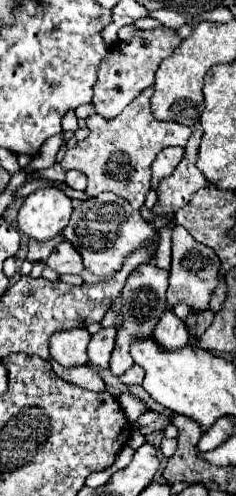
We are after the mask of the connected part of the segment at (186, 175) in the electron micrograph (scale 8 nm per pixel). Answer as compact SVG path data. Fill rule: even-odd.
M196 132L190 136L188 144L184 146L184 158L176 166L176 172L170 174L162 184L158 186L158 204L152 208L154 214L168 214L176 212L180 206L184 206L192 194L198 188L208 186L208 180L198 172L196 168L196 156L198 156L198 144L200 144L202 132Z

